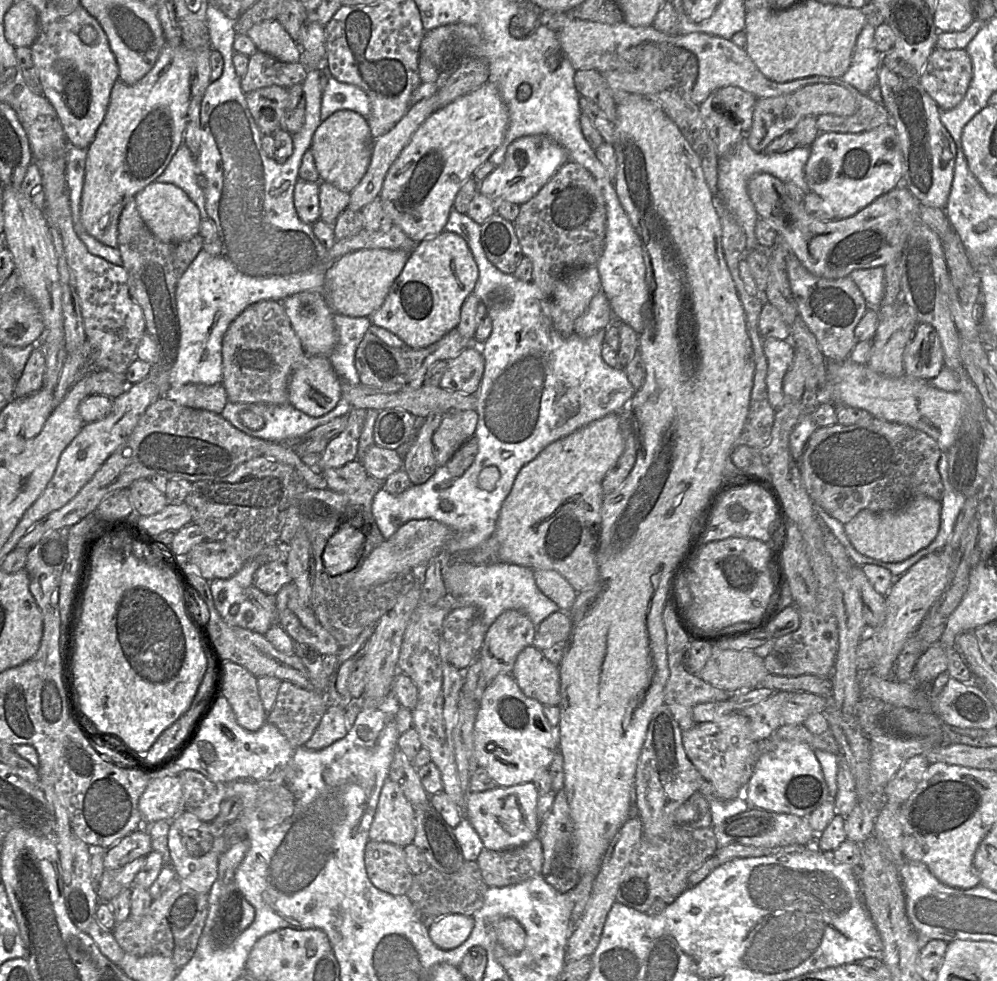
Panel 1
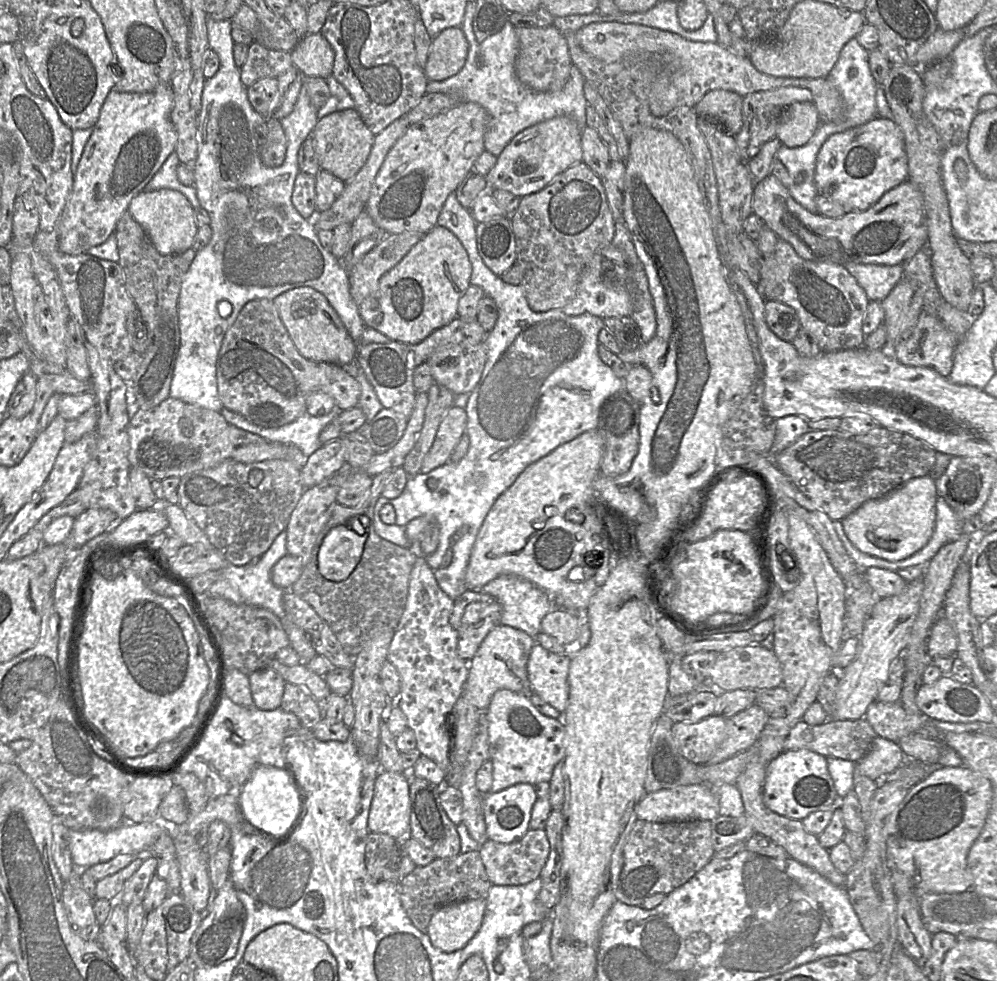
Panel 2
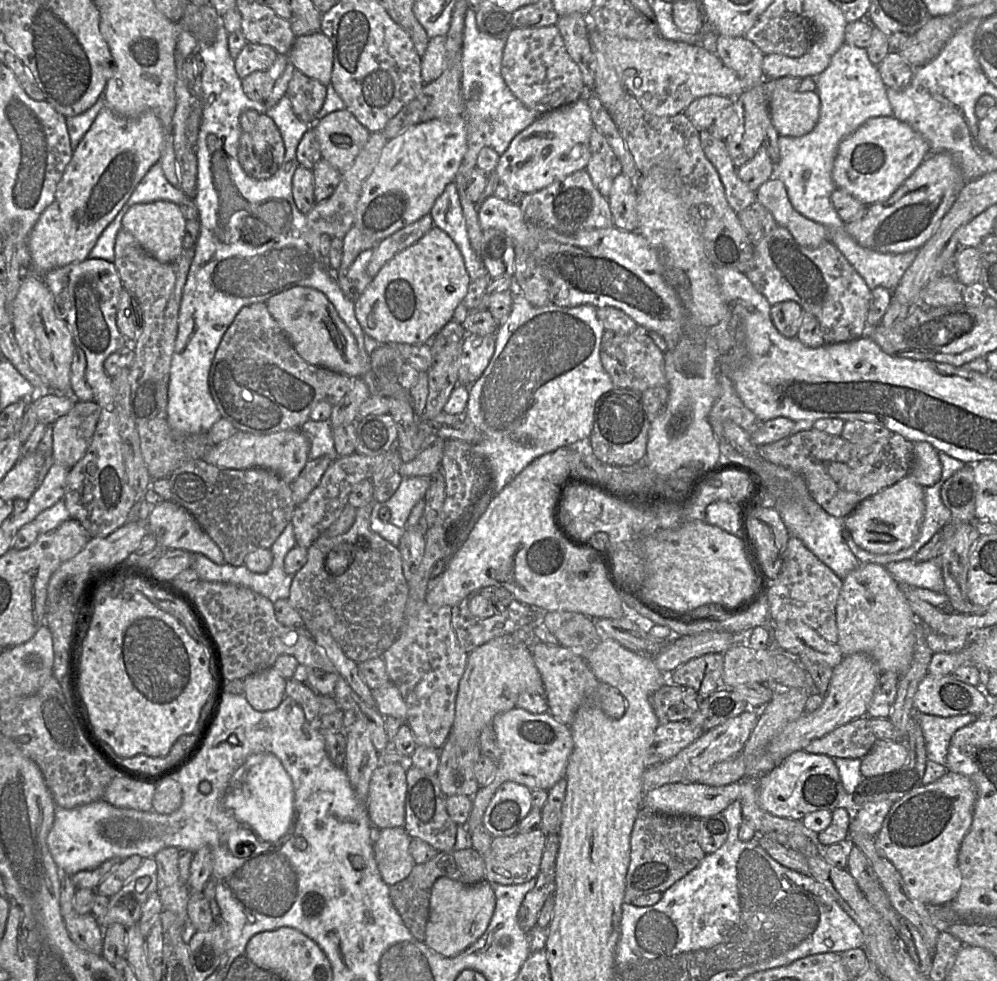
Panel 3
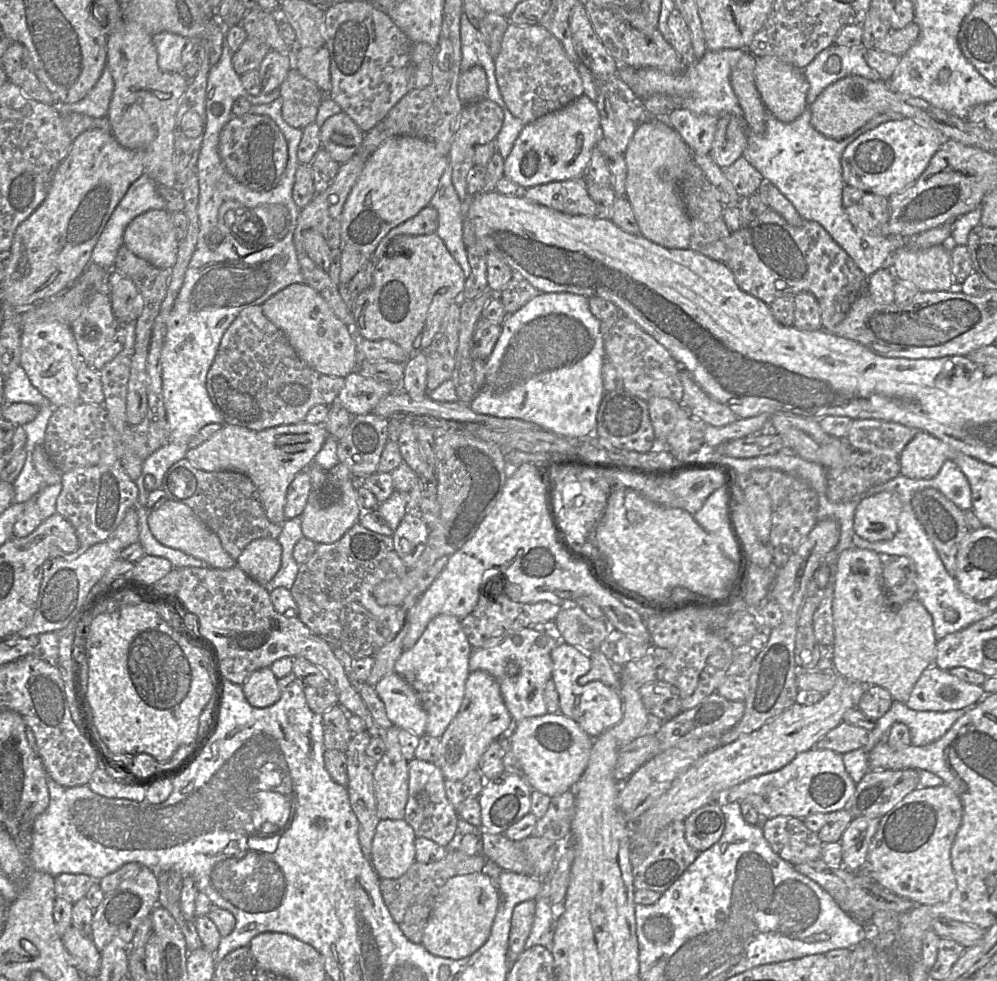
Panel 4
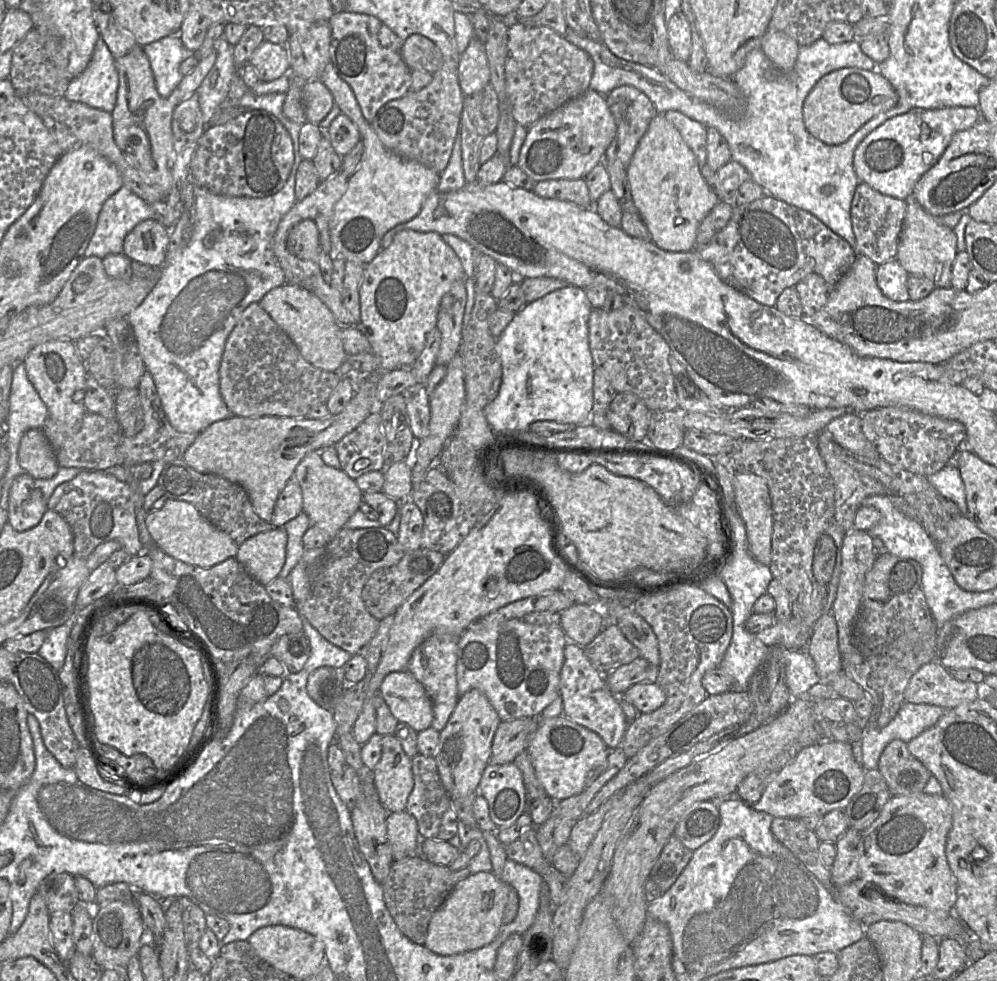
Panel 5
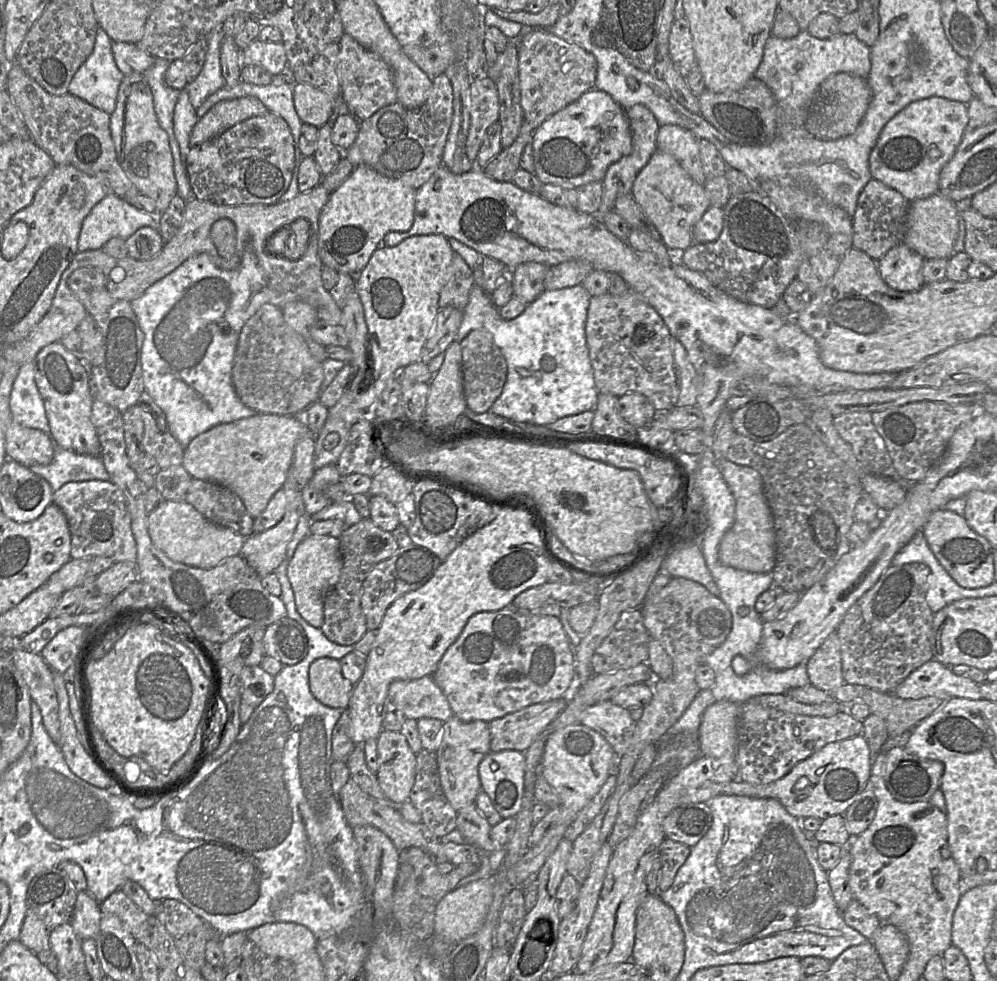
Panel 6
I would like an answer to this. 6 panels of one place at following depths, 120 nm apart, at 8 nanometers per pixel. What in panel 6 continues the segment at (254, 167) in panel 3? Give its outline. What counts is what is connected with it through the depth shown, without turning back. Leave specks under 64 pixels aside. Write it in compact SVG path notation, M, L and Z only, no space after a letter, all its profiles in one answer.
M270 111L241 121L213 139L192 146L185 160L194 197L218 205L276 203L289 188L294 167L291 129L285 119Z

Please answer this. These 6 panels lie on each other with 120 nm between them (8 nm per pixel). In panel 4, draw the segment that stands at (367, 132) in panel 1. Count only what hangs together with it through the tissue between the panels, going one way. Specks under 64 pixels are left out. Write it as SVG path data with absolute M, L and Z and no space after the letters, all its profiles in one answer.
M344 111L325 120L320 127L320 139L331 157L342 164L359 150L365 133Z

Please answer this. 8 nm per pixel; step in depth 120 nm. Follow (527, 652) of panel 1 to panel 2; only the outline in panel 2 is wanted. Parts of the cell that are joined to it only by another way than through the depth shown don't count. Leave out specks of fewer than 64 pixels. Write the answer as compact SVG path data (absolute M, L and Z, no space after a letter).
M534 643L527 663L531 693L538 695L560 713L564 713L569 700L568 674L571 658L552 653Z

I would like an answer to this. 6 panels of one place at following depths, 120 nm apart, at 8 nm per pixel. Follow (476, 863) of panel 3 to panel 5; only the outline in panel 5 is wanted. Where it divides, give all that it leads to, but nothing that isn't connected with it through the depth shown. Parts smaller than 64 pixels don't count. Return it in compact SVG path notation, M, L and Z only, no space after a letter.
M410 855L394 860L381 887L385 905L398 929L412 942L424 944L433 913L443 903L452 888L469 875L467 867L453 871L448 866L429 862L422 855Z

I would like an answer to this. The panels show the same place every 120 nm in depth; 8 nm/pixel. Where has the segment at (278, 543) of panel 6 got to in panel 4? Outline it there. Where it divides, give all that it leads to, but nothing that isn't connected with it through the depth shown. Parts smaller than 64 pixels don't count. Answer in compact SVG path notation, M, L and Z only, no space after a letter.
M259 538L242 551L237 565L252 579L264 585L281 567L282 547L277 539Z

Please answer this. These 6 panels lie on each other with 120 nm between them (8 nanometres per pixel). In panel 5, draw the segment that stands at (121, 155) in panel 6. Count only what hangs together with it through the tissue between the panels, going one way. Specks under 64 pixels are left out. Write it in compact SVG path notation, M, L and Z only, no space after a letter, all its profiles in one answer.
M137 45L128 54L115 60L118 72L116 104L111 112L113 138L125 160L148 184L168 194L172 184L173 142L172 116L175 108L192 96L215 64L216 50L200 59L195 69L183 76L168 97L157 92L153 72L143 46Z

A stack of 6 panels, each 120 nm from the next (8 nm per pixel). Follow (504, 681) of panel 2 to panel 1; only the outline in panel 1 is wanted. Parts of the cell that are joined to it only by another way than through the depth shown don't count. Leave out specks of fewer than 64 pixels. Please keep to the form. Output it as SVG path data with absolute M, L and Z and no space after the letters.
M506 610L487 629L478 659L489 685L498 675L511 674L519 653L532 645L536 627L518 610Z

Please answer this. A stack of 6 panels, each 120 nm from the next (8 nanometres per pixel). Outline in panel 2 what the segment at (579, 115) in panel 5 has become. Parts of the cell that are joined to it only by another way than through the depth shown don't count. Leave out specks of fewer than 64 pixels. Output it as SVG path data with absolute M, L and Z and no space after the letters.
M569 116L539 122L515 135L486 176L490 189L502 189L520 198L536 193L570 166L583 160L582 129Z

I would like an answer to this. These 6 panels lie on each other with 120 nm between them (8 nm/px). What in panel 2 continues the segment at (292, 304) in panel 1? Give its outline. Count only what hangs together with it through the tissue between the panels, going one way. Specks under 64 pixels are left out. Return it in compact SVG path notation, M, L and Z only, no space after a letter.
M298 287L280 294L272 302L290 338L304 358L343 367L353 360L357 361L356 343L323 294L311 287Z

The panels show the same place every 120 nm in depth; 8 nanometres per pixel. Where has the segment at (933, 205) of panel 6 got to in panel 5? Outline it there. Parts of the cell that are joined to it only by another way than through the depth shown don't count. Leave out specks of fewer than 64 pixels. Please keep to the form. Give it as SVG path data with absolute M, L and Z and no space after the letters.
M909 198L905 201L907 209L895 259L909 275L925 277L933 282L935 288L950 287L952 265L958 253L954 229L943 225L915 199Z

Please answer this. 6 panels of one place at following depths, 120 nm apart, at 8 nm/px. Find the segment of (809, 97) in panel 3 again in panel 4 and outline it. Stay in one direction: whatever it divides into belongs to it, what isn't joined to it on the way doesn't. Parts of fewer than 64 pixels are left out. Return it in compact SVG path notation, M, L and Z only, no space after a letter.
M775 56L756 57L755 84L767 112L783 123L791 123L806 109L809 84L802 69Z

